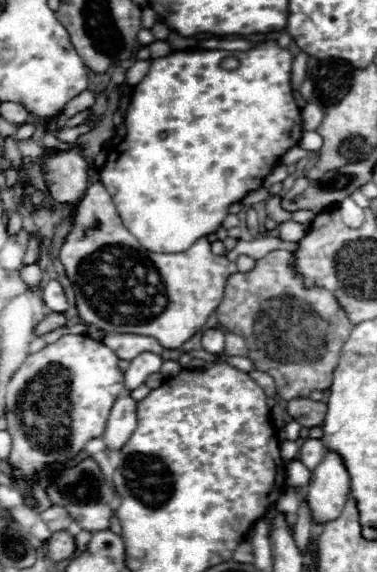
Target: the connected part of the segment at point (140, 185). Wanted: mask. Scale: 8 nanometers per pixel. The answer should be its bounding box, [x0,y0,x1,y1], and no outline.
[99,40,303,252]

